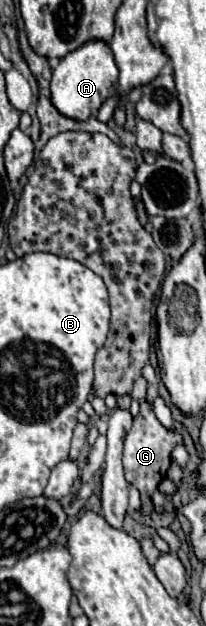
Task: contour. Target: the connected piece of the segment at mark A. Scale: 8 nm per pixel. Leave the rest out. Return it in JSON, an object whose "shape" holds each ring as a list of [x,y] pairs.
{"shape":[[[92,39],[82,47],[74,49],[72,53],[68,53],[66,57],[62,57],[56,69],[52,71],[52,83],[50,83],[52,103],[62,115],[84,121],[110,97],[116,79],[118,79],[118,67],[112,49],[108,47],[106,41]]]}

